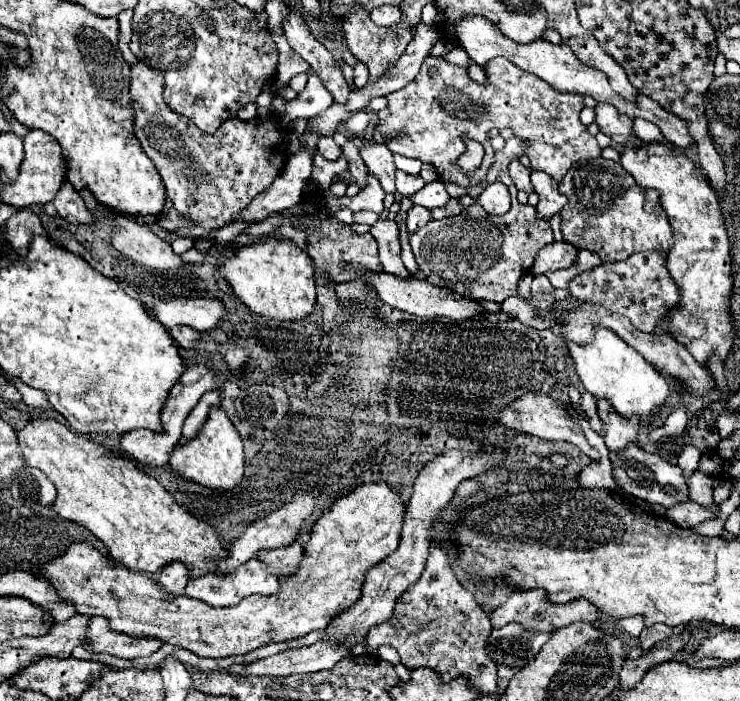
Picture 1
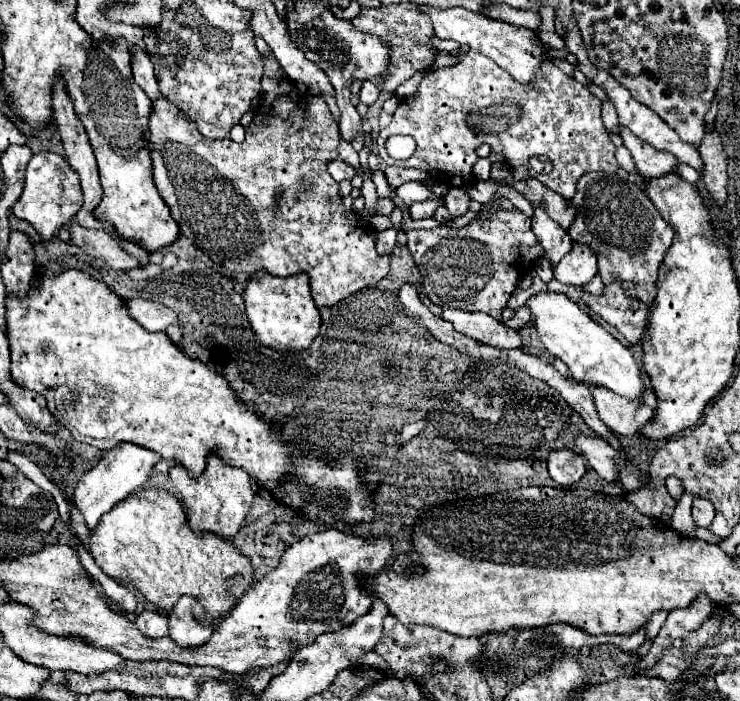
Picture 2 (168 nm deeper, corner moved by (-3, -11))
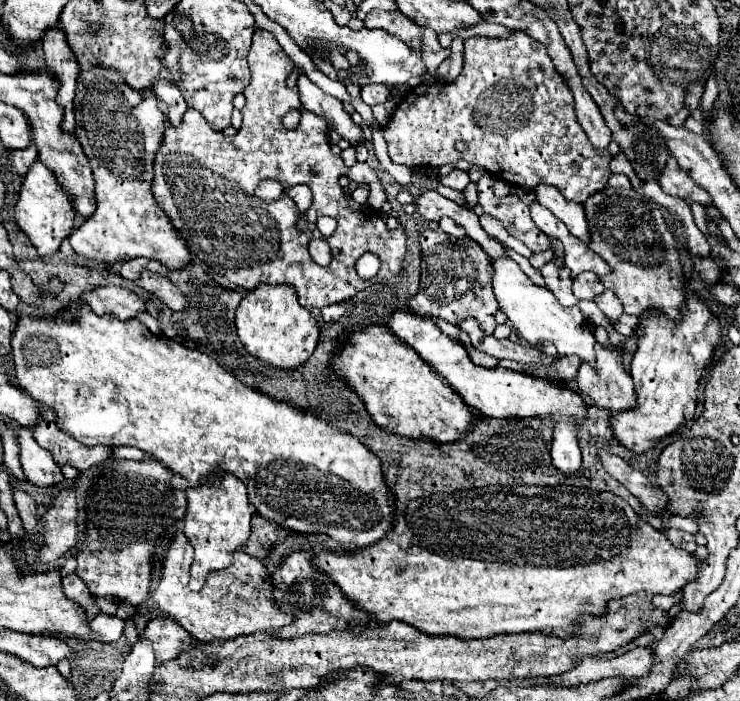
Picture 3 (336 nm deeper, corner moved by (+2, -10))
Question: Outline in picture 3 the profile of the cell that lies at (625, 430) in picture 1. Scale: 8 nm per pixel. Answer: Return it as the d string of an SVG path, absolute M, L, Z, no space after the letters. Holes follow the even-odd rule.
M600 343L596 347L598 371L582 363L576 383L580 391L608 415L624 413L636 407L636 393L630 373L624 371L622 361L604 349Z

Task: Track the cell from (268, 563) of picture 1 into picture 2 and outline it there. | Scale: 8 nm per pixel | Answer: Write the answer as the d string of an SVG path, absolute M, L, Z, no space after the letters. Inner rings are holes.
M183 596L175 604L175 608L169 612L169 636L171 640L175 640L175 644L183 648L195 648L211 638L217 622L201 626L195 620L195 614L201 612L203 608L191 596Z

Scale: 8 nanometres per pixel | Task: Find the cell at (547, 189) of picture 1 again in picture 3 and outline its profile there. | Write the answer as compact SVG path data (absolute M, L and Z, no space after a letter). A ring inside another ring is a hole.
M554 255L546 267L540 269L544 281L546 281L546 287L556 295L556 299L570 307L570 305L576 305L578 299L572 295L572 277L570 277L570 269L564 267L564 265L558 265L558 255Z

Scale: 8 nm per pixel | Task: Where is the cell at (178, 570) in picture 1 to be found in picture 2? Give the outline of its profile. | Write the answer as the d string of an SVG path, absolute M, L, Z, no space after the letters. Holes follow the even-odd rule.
M143 610L135 620L139 632L147 638L163 638L167 636L167 614L157 614L151 610Z

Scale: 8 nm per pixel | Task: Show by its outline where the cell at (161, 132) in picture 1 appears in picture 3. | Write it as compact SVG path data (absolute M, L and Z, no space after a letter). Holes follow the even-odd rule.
M256 29L252 37L252 47L248 53L248 63L250 63L252 79L250 79L250 85L242 91L248 103L241 111L242 127L234 137L226 137L222 133L212 131L206 119L202 119L202 115L194 109L188 109L184 113L182 123L178 127L168 127L164 131L160 151L156 153L156 159L154 159L154 183L152 183L152 193L154 193L158 207L170 217L172 225L178 229L178 233L182 235L190 251L198 259L202 259L208 267L212 267L218 275L226 277L230 283L244 287L244 289L254 289L260 281L270 283L270 285L288 283L296 289L300 305L306 309L322 309L326 305L340 303L348 297L354 297L358 291L364 291L372 283L394 277L402 269L402 259L406 253L404 229L398 225L394 231L388 231L378 211L374 211L370 205L356 203L350 195L342 191L342 187L338 185L338 177L346 175L348 169L342 157L334 155L330 149L328 123L320 115L314 115L302 107L298 89L288 89L284 85L290 71L294 69L294 63L278 45L272 33L264 29ZM294 109L300 111L300 123L294 129L286 129L282 125L282 117ZM270 177L278 179L284 187L284 195L278 203L264 203L254 195L256 185L262 179L270 179ZM300 183L306 183L314 191L314 201L306 211L306 219L308 219L306 233L298 233L294 227L294 223L300 217L300 211L294 199L290 199L288 195L288 189ZM322 215L330 215L338 221L336 231L326 239L332 249L332 261L328 267L316 265L308 253L308 239L322 237L322 233L316 229L316 219ZM366 251L374 251L382 261L378 275L372 277L370 281L360 279L354 269L358 257Z

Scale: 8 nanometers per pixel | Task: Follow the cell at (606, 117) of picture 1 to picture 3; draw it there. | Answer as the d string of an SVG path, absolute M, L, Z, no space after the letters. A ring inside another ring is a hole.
M674 157L668 159L666 167L662 169L662 173L660 173L660 177L658 177L656 181L658 181L658 185L662 187L662 191L668 193L668 195L676 195L676 197L682 197L682 199L692 197L694 201L698 201L698 203L702 203L702 205L710 205L710 203L712 203L710 195L708 195L702 187L698 187L698 185L686 175L686 171L682 171L682 169L678 167L678 163L676 163Z

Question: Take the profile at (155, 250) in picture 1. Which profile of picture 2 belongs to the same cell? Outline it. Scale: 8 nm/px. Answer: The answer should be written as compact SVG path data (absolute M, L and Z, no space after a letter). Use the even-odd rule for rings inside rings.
M55 80L55 84L53 84L53 112L55 112L55 114L53 114L53 116L55 116L55 124L57 124L57 130L59 130L59 134L61 134L61 142L63 142L67 160L69 160L71 168L79 174L81 188L83 188L83 206L81 206L81 210L79 210L77 216L75 216L77 224L81 224L83 228L97 226L97 228L105 230L105 232L107 232L111 238L115 238L127 252L131 252L131 256L135 256L139 262L147 264L147 262L149 262L149 254L147 254L141 246L131 244L131 242L127 242L127 240L119 240L117 234L115 234L113 228L111 228L111 224L107 224L107 222L99 222L99 220L95 220L95 216L93 216L93 206L91 206L89 202L99 202L99 200L101 200L101 184L99 184L99 174L97 174L97 160L95 160L95 156L93 156L93 150L91 150L91 144L89 144L89 140L87 140L85 128L83 128L81 120L75 116L75 110L73 110L71 98L67 96L67 90L65 90L63 80Z

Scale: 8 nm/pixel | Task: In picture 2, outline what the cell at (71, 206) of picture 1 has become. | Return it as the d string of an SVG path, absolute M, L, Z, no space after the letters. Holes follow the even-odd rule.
M77 222L69 224L69 232L73 234L73 244L83 248L87 254L103 260L107 266L113 270L135 270L143 268L135 256L131 256L117 240L113 240L107 232L103 230L87 230L79 226Z

